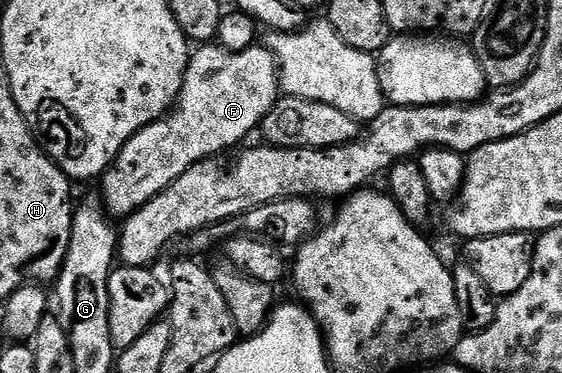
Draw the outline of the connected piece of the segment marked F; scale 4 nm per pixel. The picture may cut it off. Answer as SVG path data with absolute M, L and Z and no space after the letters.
M217 43L199 44L191 52L176 107L132 135L102 174L105 212L114 219L128 218L196 162L217 158L233 145L241 146L241 141L261 126L279 96L278 61L269 49L255 43L248 51L230 53Z

